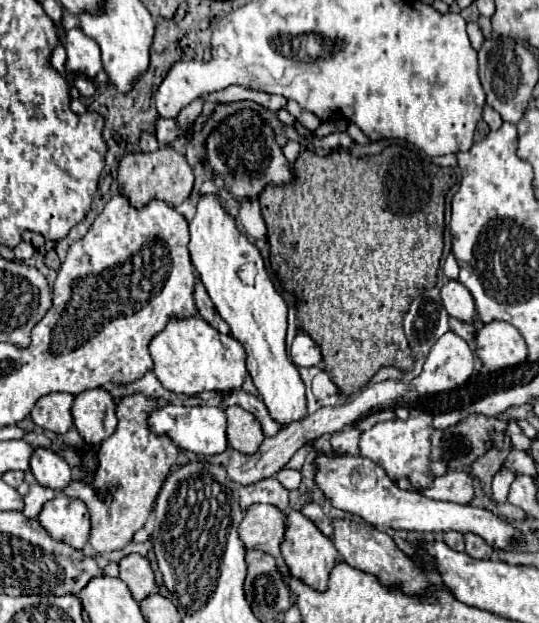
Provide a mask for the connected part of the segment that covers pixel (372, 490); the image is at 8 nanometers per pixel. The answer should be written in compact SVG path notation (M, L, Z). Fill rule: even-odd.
M321 454L317 458L317 486L323 490L323 494L331 500L335 508L341 508L345 512L361 516L365 522L373 526L389 526L395 530L417 530L417 532L475 532L479 534L493 550L505 550L507 544L513 540L517 530L499 518L497 514L483 510L483 508L473 508L473 506L463 506L455 502L439 502L425 498L419 492L409 492L397 488L397 484L385 474L381 466L371 462L369 458L355 458L355 456L325 456Z

